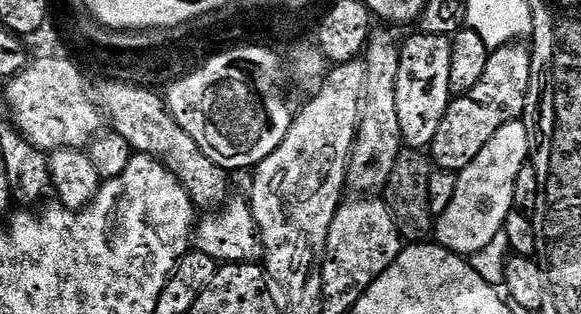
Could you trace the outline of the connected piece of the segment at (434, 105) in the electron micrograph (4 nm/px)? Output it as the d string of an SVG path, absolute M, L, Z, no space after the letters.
M415 35L403 41L400 49L396 86L393 88L396 103L394 124L400 127L399 139L403 143L405 140L409 149L424 150L431 145L434 134L438 134L444 111L454 96L450 90L452 40L448 36Z

